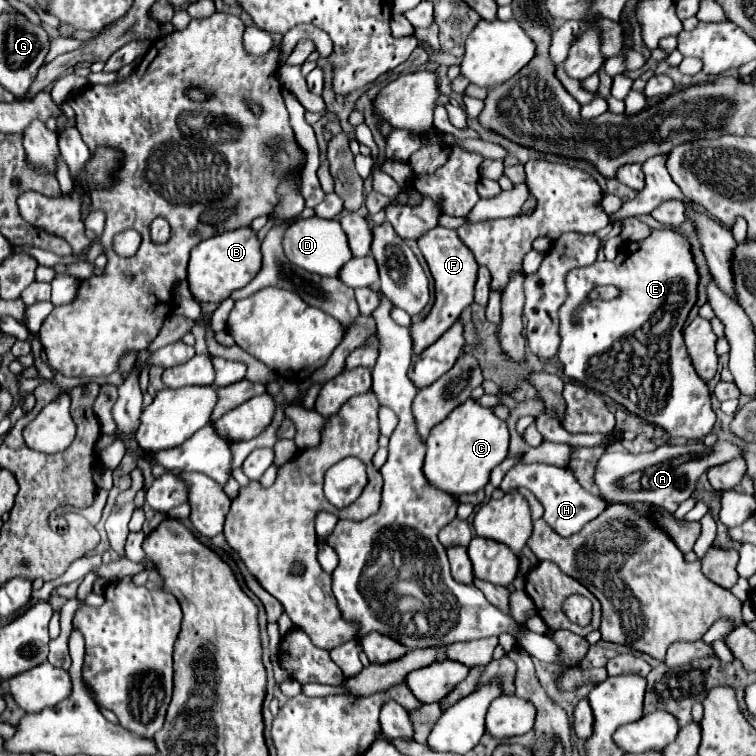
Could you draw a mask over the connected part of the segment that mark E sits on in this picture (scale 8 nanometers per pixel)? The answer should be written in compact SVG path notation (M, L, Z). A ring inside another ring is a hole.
M654 230L642 242L626 242L622 252L618 252L614 262L594 262L584 268L574 268L566 276L568 300L560 306L560 350L558 358L562 362L564 374L586 388L610 396L614 402L622 404L628 412L648 420L650 424L660 426L668 438L704 438L712 432L716 422L716 412L712 410L710 390L704 380L694 370L692 358L686 352L682 328L696 302L696 284L698 274L690 254L688 242L674 230ZM598 284L614 284L626 290L626 296L616 300L592 301L588 292ZM576 316L577 322L572 322Z

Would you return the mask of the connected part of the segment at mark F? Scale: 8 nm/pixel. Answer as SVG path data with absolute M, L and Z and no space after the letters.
M436 226L434 230L426 232L420 240L418 246L428 262L428 268L434 276L434 290L436 290L436 302L430 310L430 314L426 316L426 320L422 320L420 324L412 324L412 338L414 338L414 352L422 352L426 350L430 344L434 344L448 328L452 328L452 324L458 320L460 312L470 306L474 302L474 282L476 282L476 270L478 264L474 260L474 254L470 252L470 248L460 240L460 236L456 234L456 230L452 228L444 228L444 226Z

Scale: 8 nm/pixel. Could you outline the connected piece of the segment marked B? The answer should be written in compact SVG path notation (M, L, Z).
M238 228L232 232L224 232L200 242L190 252L188 262L188 288L192 298L198 302L222 302L226 300L236 288L246 286L260 270L262 254L260 242L252 228Z

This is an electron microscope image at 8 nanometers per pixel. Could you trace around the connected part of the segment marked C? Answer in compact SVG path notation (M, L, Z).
M466 400L454 408L426 438L424 476L446 494L474 494L490 482L490 470L498 466L508 454L508 428L506 422L496 418L490 408L478 406L474 400Z

